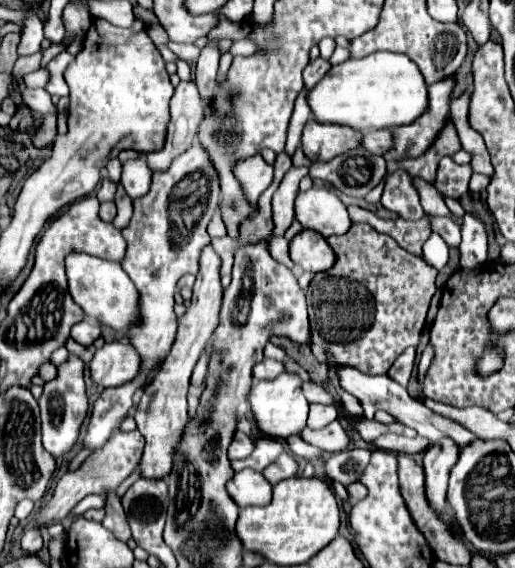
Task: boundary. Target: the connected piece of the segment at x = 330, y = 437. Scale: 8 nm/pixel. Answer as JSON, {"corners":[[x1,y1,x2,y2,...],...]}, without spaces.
{"corners":[[334,421,334,423,330,423,328,427,324,427,320,431,314,431,314,429,308,429,306,427,300,433,300,437,304,441,308,441,308,443,312,443,316,447,322,447,326,451,332,451,332,453,338,453,338,451,346,449,348,443,350,443,348,433,346,433,346,429,342,427,340,421]]}

